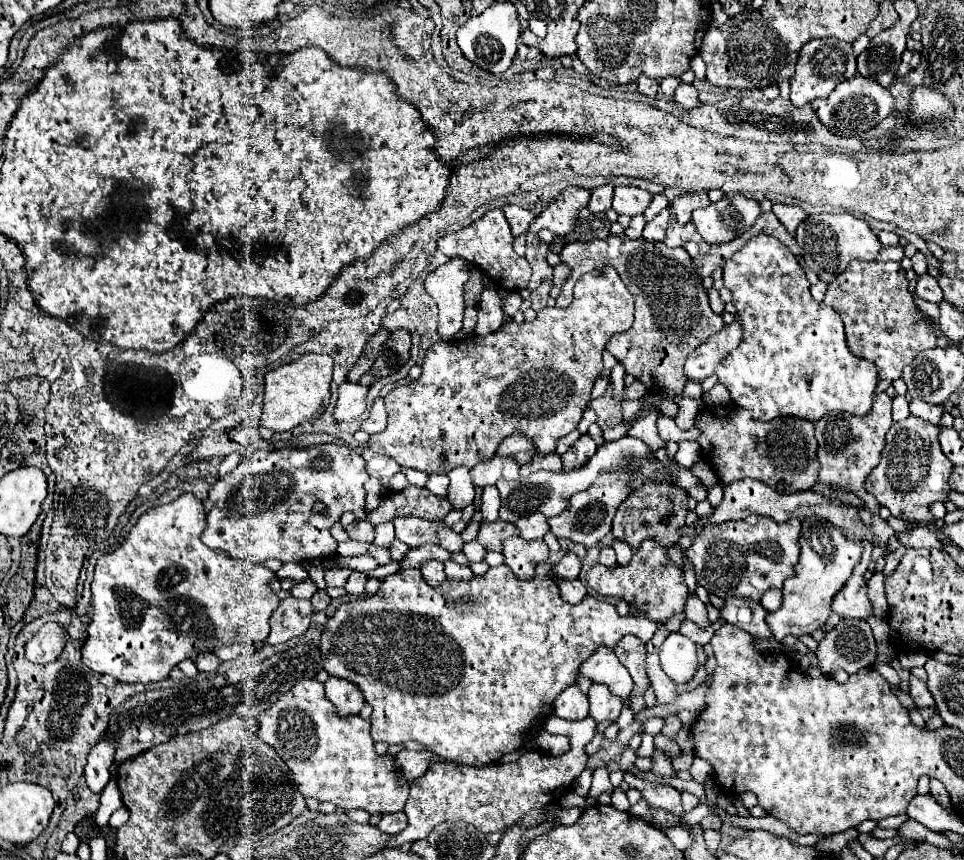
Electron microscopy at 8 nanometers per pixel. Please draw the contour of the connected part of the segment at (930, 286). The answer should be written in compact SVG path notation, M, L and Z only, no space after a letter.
M925 274L925 276L921 276L921 278L917 280L915 294L917 294L919 298L923 298L923 300L927 300L927 302L935 302L935 304L939 304L939 302L943 300L943 290L939 288L937 278L933 278L933 276L929 276L929 274Z

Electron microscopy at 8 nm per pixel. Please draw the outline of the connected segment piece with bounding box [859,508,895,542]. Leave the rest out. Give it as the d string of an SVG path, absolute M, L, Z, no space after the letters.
M861 508L859 510L859 516L863 518L863 522L873 530L873 534L881 540L881 542L887 542L895 532L893 528L879 516L879 514L871 514L867 508Z

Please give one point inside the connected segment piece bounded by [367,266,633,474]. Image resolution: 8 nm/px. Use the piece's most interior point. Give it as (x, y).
(535, 377)

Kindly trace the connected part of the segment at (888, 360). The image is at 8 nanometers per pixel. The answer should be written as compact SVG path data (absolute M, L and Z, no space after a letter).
M851 260L849 268L829 284L823 304L829 304L841 316L853 356L873 362L881 380L897 380L901 368L917 352L937 346L937 330L921 310L917 312L913 294L909 292L909 280L899 262Z

